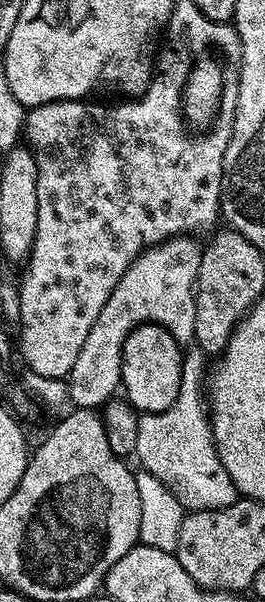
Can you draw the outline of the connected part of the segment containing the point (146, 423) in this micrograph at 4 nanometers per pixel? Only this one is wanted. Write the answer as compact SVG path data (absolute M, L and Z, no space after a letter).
M190 348L185 351L182 359L180 392L176 392L176 400L172 400L172 404L168 408L164 408L164 412L139 413L137 415L136 448L133 452L133 457L138 458L137 465L152 476L159 478L174 493L176 500L180 500L183 511L186 512L228 508L240 497L236 484L232 484L232 476L228 476L228 468L224 468L224 464L220 464L220 456L216 452L208 409L208 390L204 385L204 370L202 374L202 361L204 361L204 355L201 350Z

